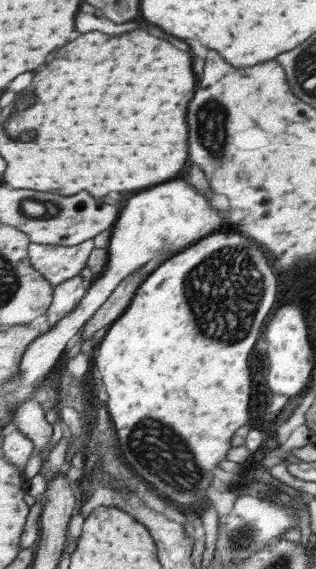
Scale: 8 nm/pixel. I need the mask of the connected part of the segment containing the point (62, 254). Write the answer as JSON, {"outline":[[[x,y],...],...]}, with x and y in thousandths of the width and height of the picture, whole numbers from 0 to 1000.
{"outline":[[[282,420],[228,434],[95,425],[85,439],[98,467],[177,504],[253,483],[297,436],[297,422]]]}

